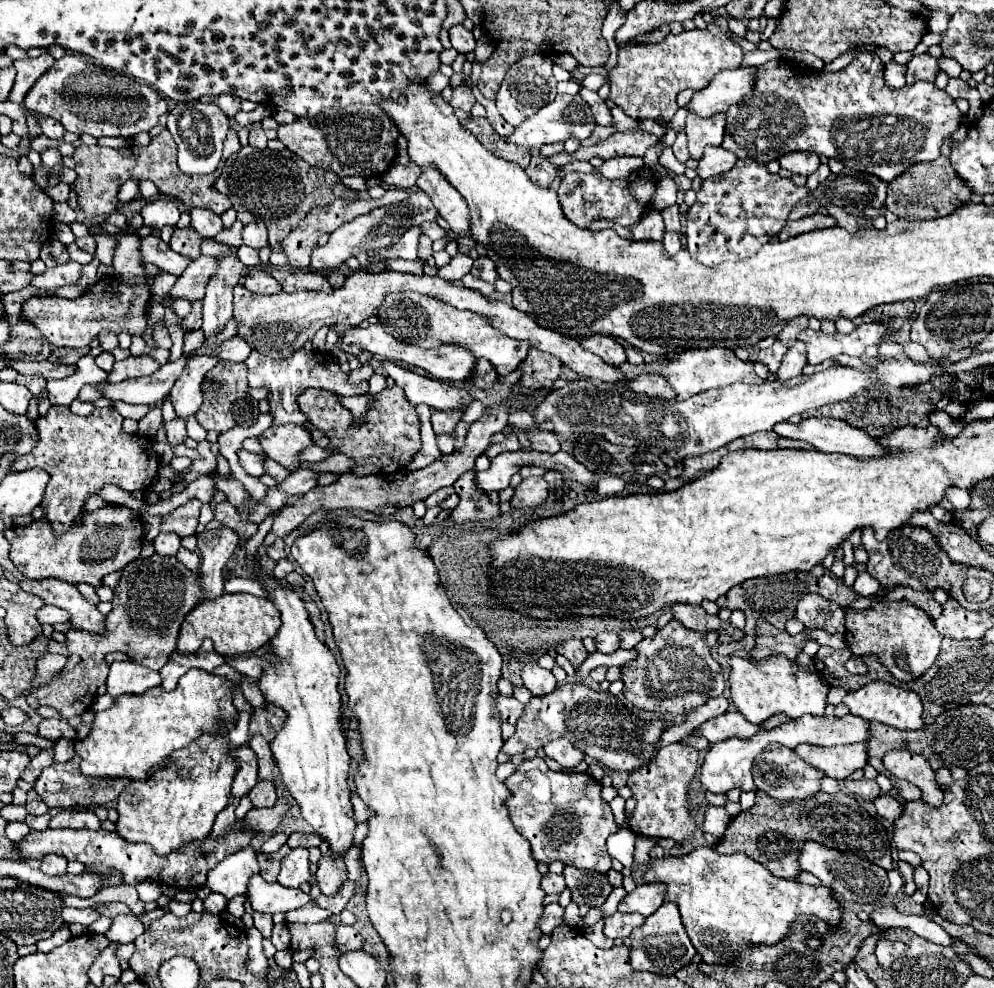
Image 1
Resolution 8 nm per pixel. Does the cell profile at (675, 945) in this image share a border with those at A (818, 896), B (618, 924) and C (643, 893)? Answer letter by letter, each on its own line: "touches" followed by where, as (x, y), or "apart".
A: touches (683, 924)
B: touches (636, 926)
C: touches (656, 910)

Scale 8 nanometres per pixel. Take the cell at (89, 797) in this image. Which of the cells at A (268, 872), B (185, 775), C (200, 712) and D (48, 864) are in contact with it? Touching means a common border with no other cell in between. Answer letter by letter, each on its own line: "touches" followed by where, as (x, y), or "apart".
A: apart
B: touches (121, 791)
C: touches (96, 776)
D: apart

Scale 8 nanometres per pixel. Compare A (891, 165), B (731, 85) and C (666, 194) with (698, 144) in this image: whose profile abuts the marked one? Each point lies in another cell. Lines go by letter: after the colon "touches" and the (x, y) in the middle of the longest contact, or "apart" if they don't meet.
A: touches (725, 129)
B: touches (708, 116)
C: apart

